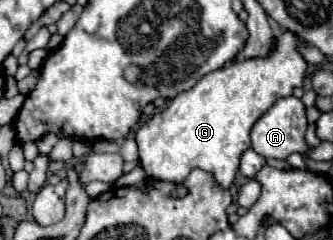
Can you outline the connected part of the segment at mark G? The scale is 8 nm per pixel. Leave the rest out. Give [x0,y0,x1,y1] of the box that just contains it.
[137,31,307,189]

